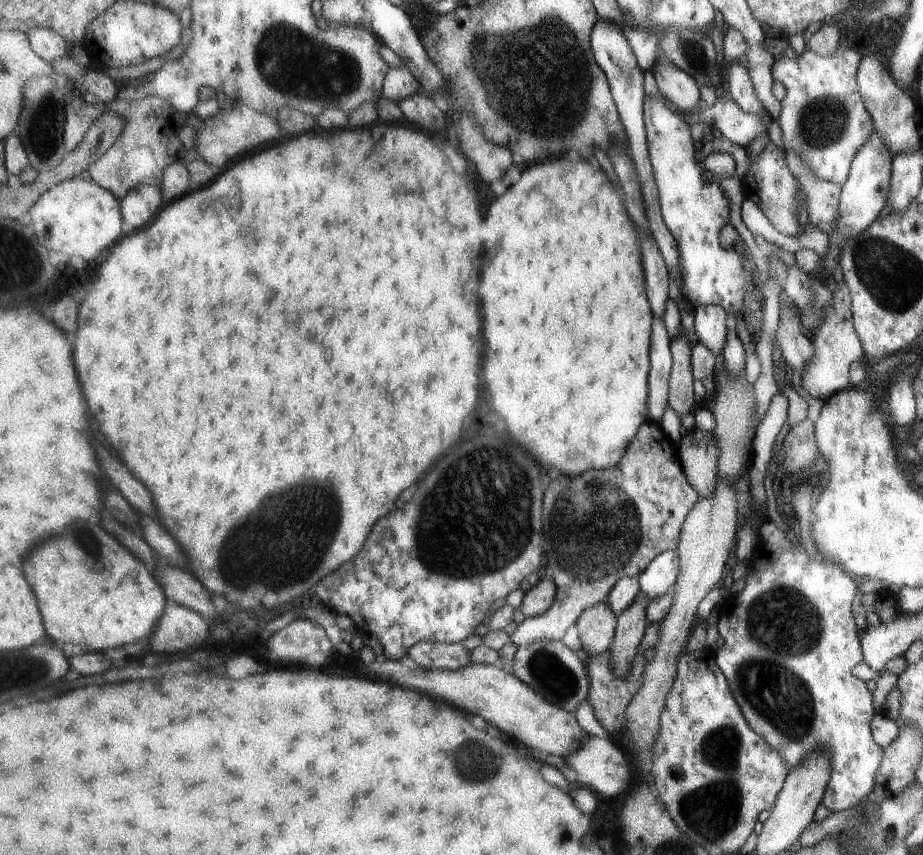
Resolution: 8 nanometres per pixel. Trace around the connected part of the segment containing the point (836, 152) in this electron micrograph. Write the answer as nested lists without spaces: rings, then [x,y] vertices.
[[[841,44],[833,56],[819,56],[805,50],[797,58],[775,60],[773,80],[779,80],[785,86],[785,96],[779,102],[781,110],[775,122],[781,132],[785,154],[793,152],[793,156],[797,156],[805,168],[803,176],[843,186],[855,154],[875,132],[873,120],[857,88],[855,76],[859,62],[861,54]]]

